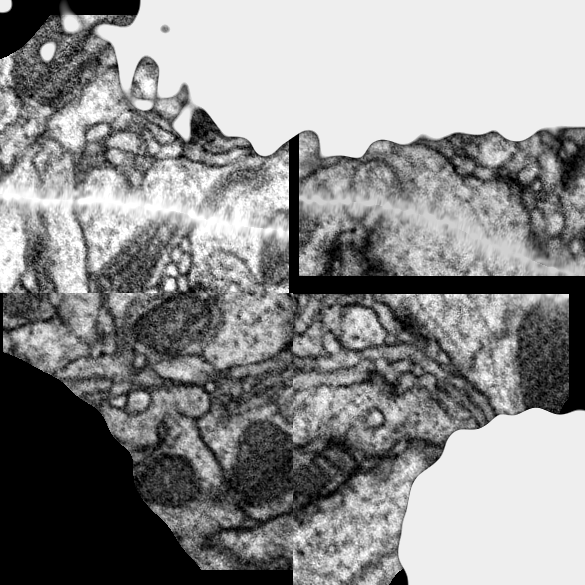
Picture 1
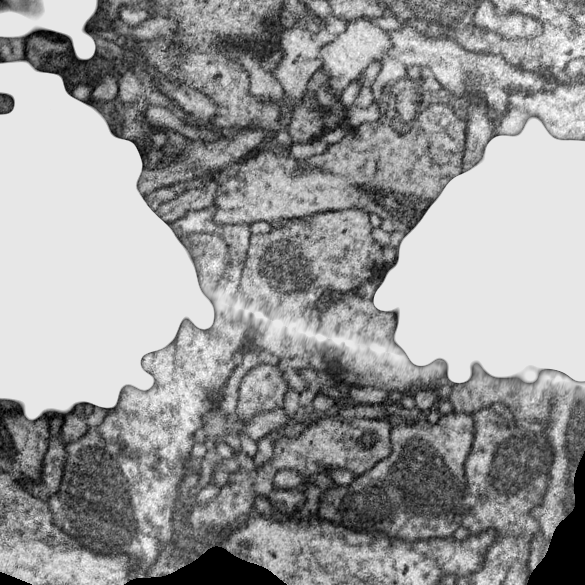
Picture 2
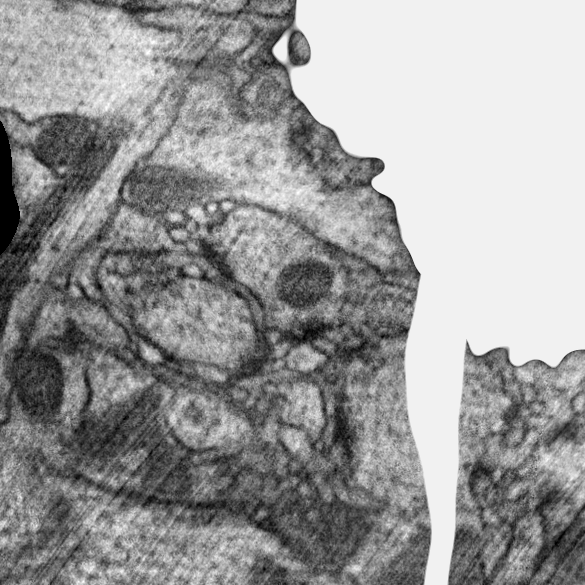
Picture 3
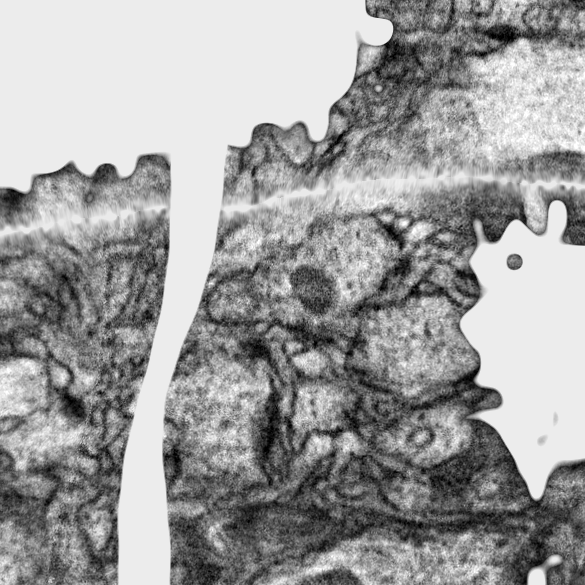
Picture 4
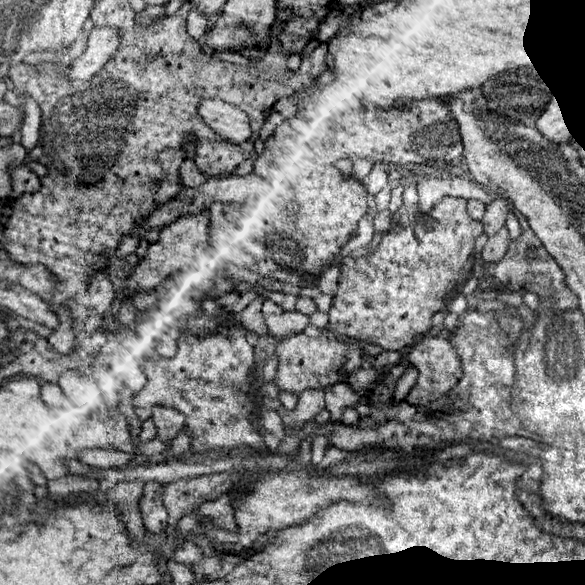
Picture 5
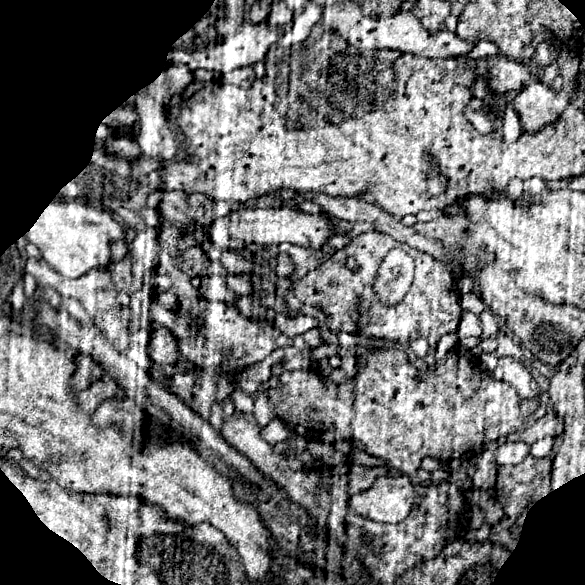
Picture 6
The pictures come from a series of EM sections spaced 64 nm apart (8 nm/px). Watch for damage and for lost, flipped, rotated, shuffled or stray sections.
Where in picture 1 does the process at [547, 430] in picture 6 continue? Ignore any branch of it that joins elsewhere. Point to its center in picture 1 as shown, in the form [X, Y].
[195, 371]

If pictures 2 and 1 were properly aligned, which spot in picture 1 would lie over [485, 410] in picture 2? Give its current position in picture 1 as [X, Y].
[180, 420]

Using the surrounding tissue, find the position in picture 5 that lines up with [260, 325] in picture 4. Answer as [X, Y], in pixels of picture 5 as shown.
[231, 296]

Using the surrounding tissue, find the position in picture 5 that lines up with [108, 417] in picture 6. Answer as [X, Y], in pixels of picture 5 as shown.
[182, 507]

